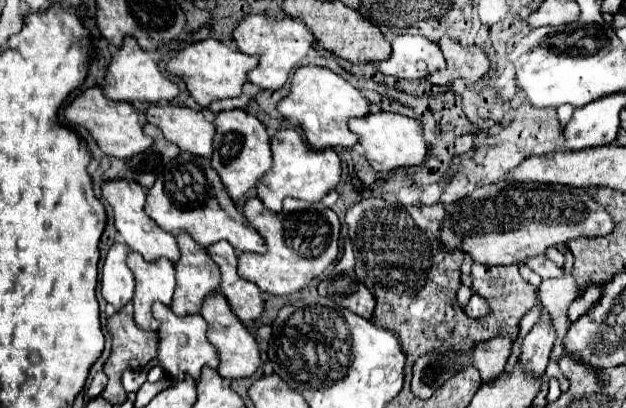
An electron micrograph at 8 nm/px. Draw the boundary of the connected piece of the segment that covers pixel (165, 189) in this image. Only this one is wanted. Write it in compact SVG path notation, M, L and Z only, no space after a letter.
M187 151L179 153L157 175L145 199L145 213L163 231L171 235L177 235L179 231L187 231L195 239L195 243L203 247L225 239L237 251L255 251L255 253L267 251L267 245L261 239L261 235L255 233L255 229L247 223L245 215L235 207L233 199L223 189L223 183L219 175L213 171L209 159L191 155Z

